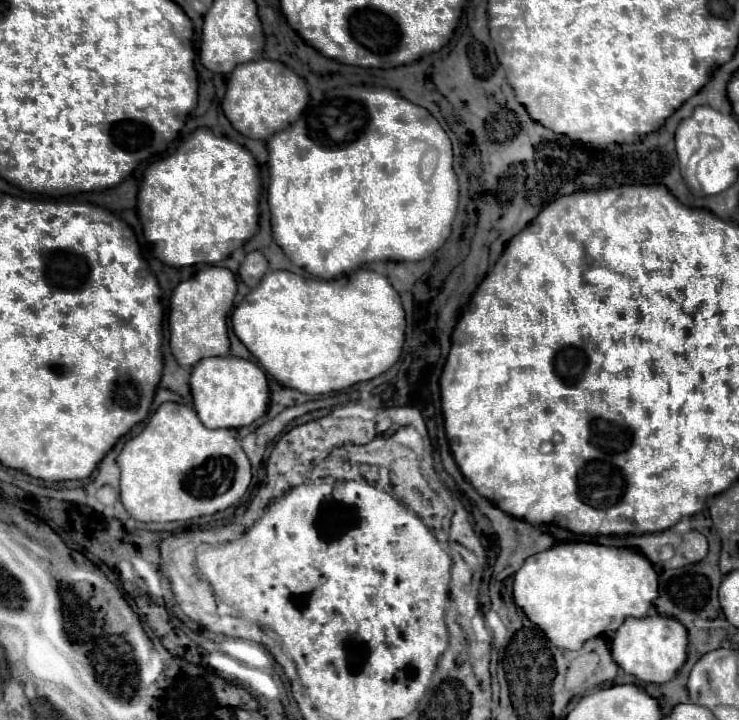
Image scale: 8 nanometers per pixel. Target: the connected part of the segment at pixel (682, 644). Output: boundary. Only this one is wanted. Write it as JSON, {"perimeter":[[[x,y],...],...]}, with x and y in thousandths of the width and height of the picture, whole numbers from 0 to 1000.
{"perimeter":[[[882,853],[874,858],[847,858],[831,881],[828,914],[836,925],[842,925],[847,936],[855,936],[871,947],[899,950],[907,947],[928,919],[928,897],[928,872],[909,856]]]}

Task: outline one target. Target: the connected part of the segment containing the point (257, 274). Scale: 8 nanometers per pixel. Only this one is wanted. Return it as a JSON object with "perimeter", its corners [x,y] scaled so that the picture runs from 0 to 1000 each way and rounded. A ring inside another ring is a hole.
{"perimeter":[[[338,350],[322,375],[325,386],[336,400],[346,400],[346,394],[357,386],[360,378],[363,378],[363,361],[357,358],[355,350]]]}

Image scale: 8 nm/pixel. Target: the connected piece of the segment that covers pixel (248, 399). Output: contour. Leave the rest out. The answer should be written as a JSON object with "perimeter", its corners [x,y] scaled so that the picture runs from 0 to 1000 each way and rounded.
{"perimeter":[[[298,494],[271,500],[257,525],[263,569],[279,594],[327,594],[357,578],[363,567],[365,539],[357,514],[330,497]]]}

